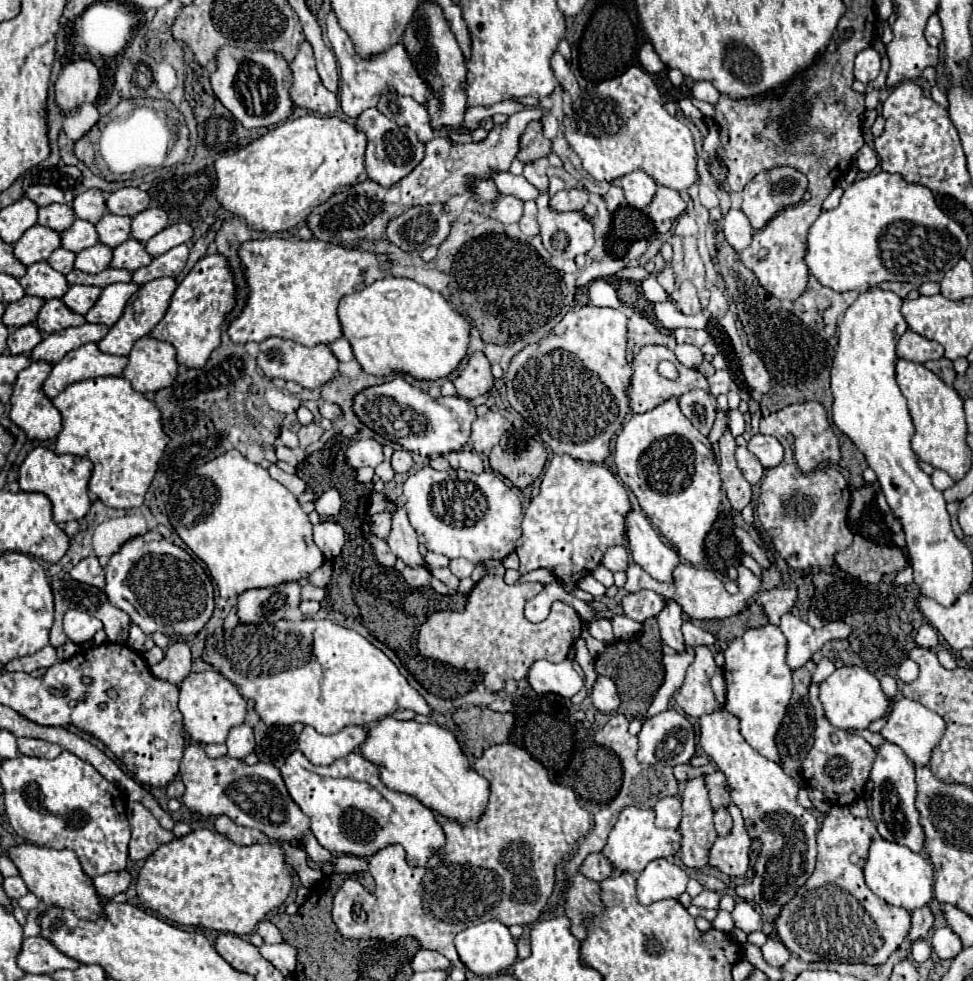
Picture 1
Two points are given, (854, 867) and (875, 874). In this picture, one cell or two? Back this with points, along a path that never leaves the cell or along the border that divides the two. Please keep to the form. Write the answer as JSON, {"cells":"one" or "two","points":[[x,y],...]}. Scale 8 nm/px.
{"cells":"two","points":[[877,835],[870,844],[869,856],[864,868],[865,883],[884,902],[892,906],[904,908],[904,910],[911,913]]}

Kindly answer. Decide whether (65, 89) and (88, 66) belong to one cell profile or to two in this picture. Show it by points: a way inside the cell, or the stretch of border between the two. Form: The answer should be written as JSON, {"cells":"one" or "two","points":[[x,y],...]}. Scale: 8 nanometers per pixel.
{"cells":"one","points":[[77,76]]}

